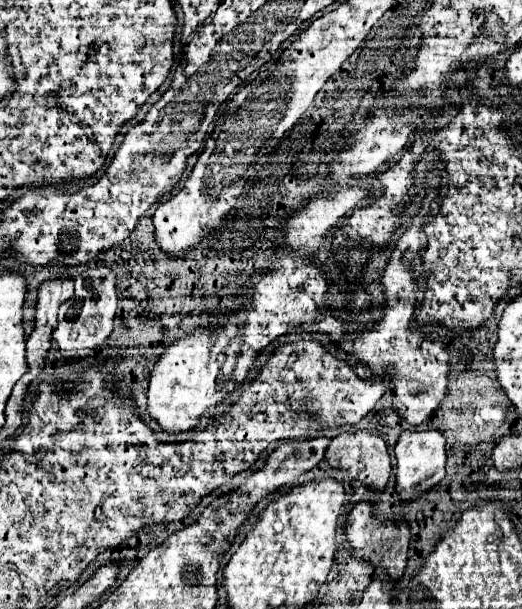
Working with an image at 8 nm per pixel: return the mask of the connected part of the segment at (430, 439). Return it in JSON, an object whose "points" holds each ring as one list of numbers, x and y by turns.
{"points":[[404,431,394,447,396,491,400,501,414,501,420,493,436,487,446,475,446,439,440,431]]}

